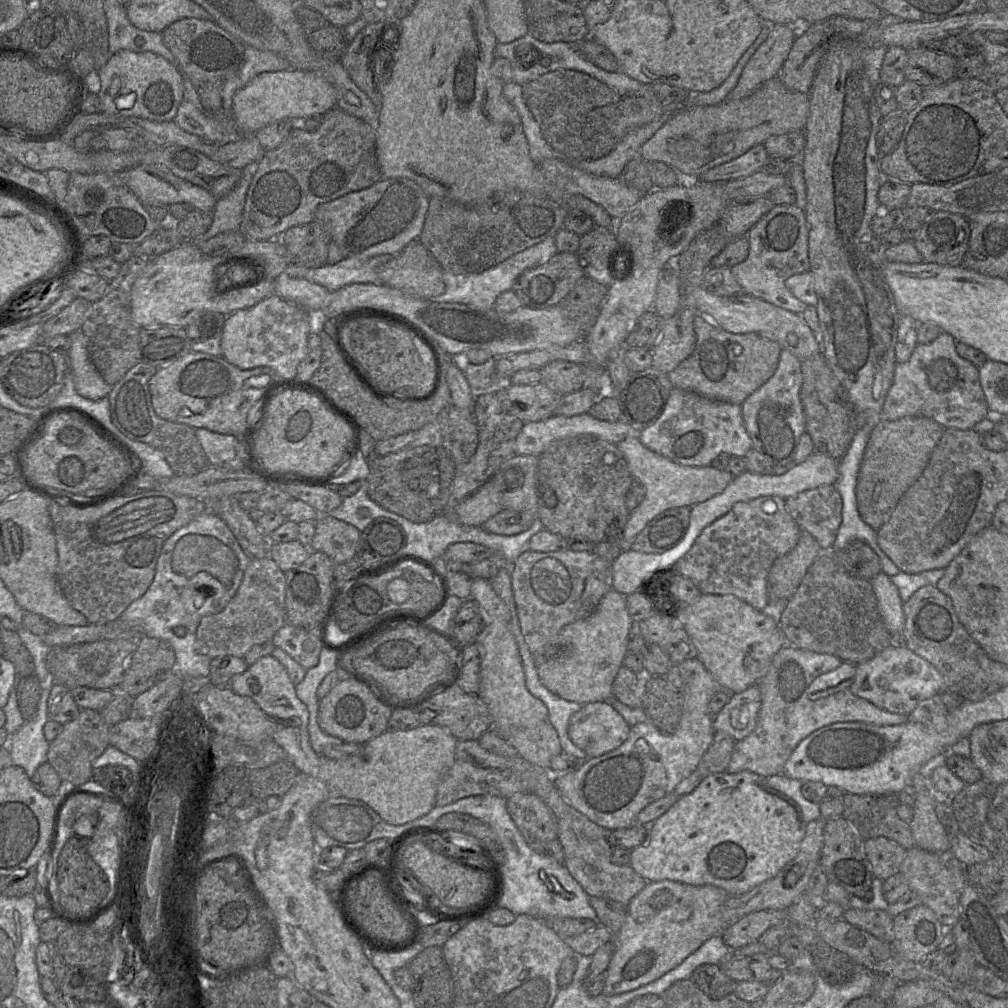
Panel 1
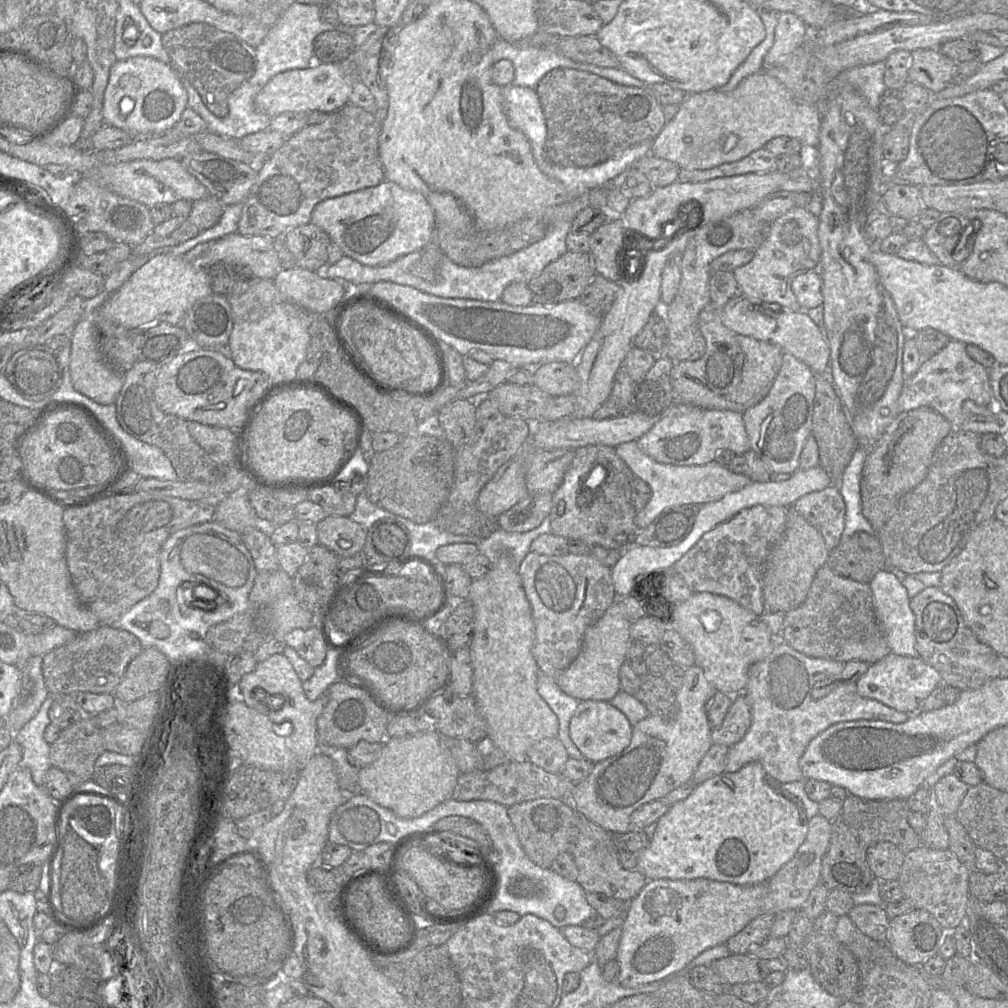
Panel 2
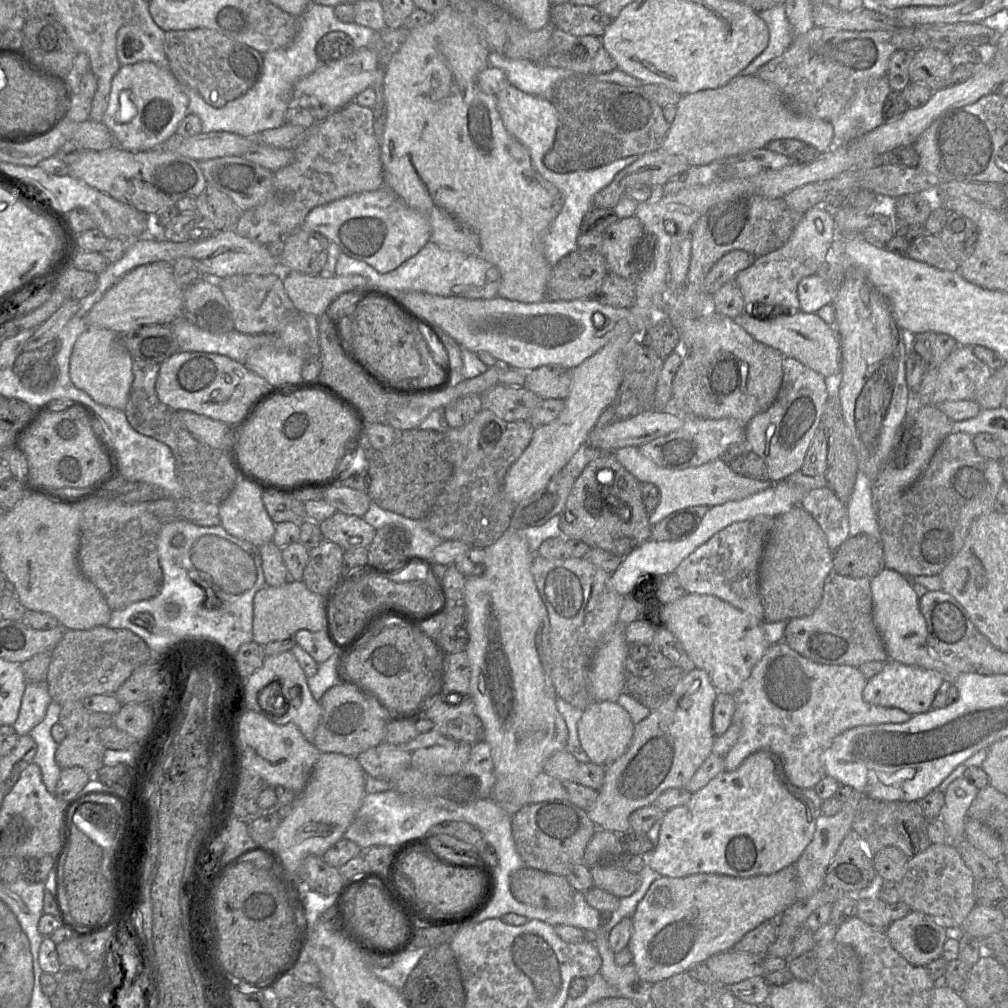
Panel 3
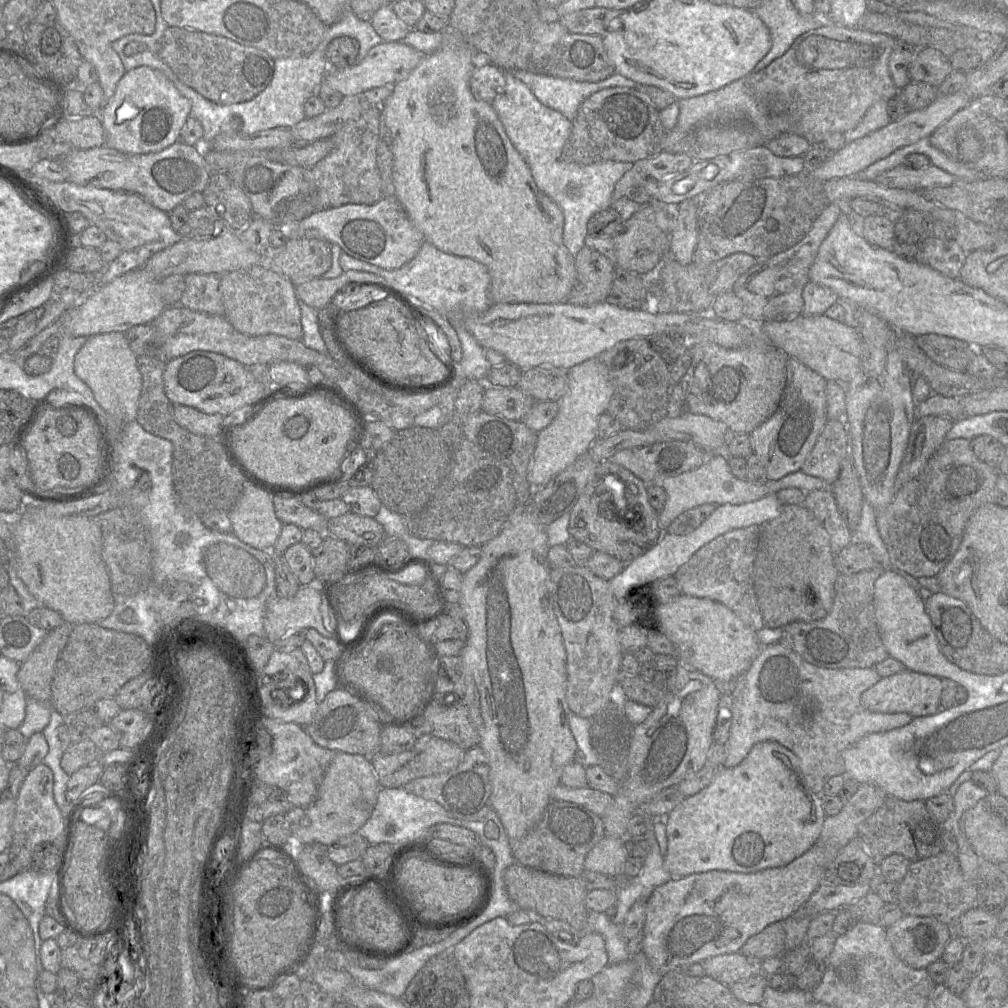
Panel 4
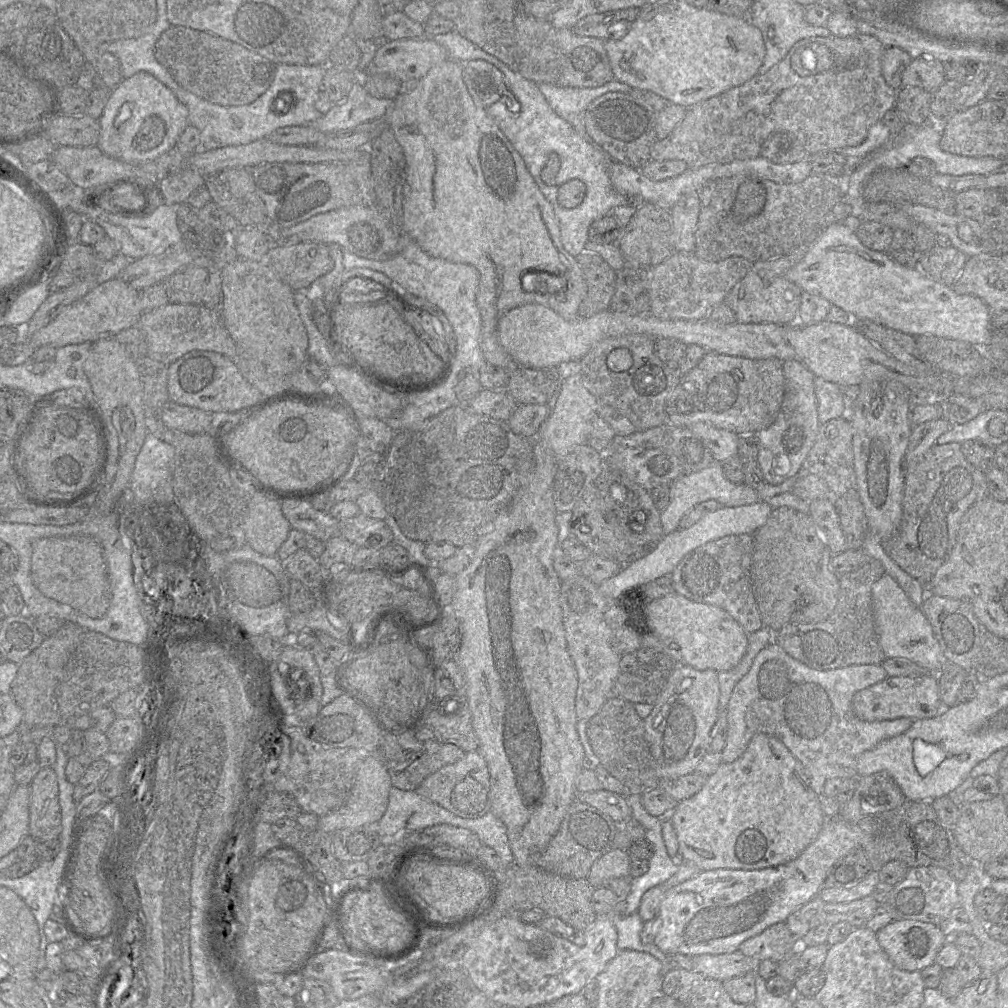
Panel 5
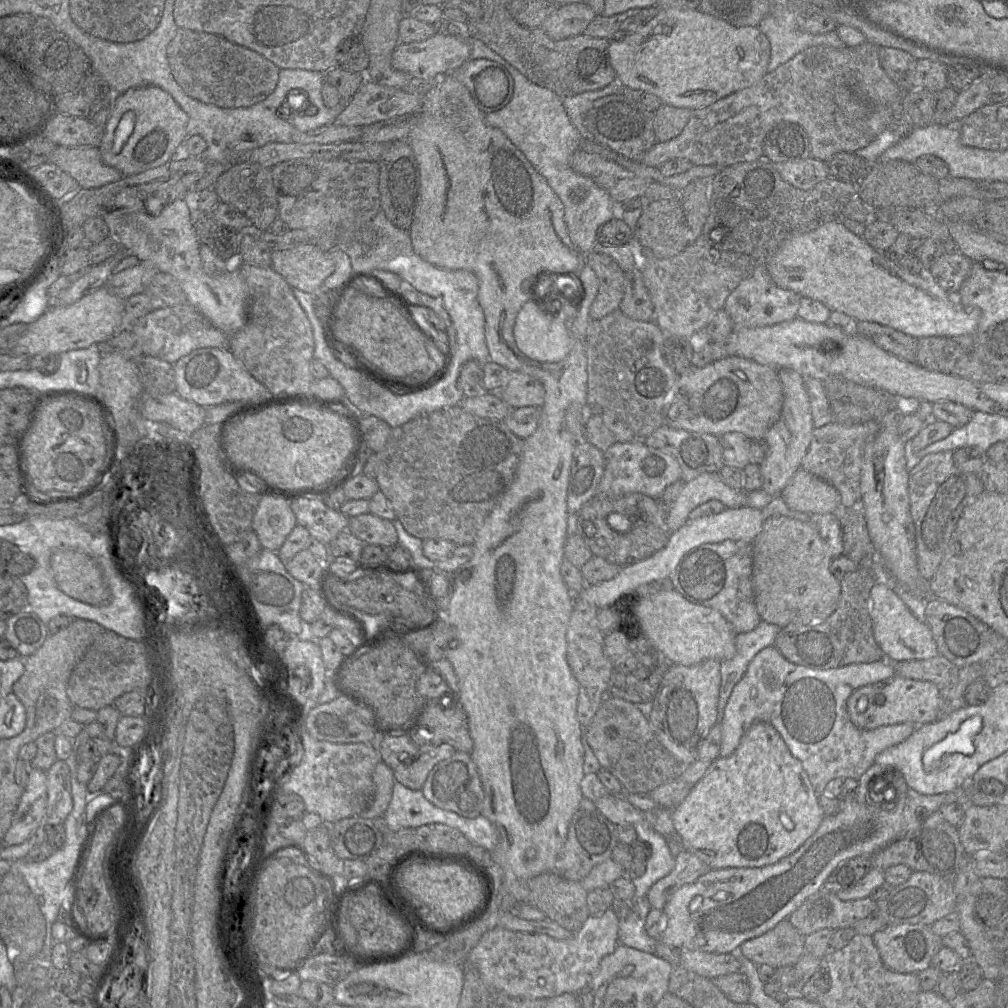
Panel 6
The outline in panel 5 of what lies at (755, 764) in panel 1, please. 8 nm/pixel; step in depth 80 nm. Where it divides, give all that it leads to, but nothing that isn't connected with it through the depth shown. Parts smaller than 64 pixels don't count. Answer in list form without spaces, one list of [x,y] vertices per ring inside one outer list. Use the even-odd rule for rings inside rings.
[[[775,642],[770,643],[757,654],[750,670],[733,689],[726,708],[728,729],[726,743],[721,751],[722,761],[735,761],[745,752],[754,735],[765,733],[779,739],[788,748],[802,764],[812,789],[817,794],[823,793],[824,784],[829,778],[849,778],[858,775],[857,760],[863,752],[873,749],[886,739],[900,735],[912,725],[913,721],[909,718],[865,721],[854,714],[853,696],[888,677],[882,663],[851,665],[829,670],[814,669],[790,656]]]

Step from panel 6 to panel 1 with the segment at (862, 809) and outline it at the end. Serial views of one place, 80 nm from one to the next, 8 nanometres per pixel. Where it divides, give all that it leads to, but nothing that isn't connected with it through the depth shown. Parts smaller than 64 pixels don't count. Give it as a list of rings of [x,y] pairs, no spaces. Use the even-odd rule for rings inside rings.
[[[648,882],[629,902],[626,920],[613,937],[614,953],[601,994],[617,995],[653,982],[678,966],[707,939],[721,935],[724,930],[720,909],[728,897],[724,889],[714,885]]]

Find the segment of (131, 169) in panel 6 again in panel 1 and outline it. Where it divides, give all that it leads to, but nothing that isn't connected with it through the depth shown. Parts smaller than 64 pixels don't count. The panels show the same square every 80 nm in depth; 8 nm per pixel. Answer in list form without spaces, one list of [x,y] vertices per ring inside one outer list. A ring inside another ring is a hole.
[[[120,50],[97,70],[98,97],[103,113],[152,121],[173,121],[184,100],[182,73],[154,52]]]

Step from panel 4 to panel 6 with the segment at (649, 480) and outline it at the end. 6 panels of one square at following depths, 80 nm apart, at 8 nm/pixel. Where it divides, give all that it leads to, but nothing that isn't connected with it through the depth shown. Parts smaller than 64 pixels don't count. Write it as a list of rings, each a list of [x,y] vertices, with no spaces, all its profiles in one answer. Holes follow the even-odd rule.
[[[704,473],[687,482],[668,509],[668,526],[671,533],[684,526],[689,514],[701,504],[719,500],[727,508],[746,505],[747,492],[735,490],[724,483],[719,473]]]

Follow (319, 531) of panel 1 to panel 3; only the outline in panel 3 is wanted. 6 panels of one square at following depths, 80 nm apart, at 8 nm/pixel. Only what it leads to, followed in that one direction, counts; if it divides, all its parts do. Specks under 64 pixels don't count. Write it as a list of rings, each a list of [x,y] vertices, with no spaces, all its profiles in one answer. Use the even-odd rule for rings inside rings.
[[[338,511],[318,523],[318,527],[323,539],[339,545],[344,551],[368,548],[376,533],[362,517]]]

